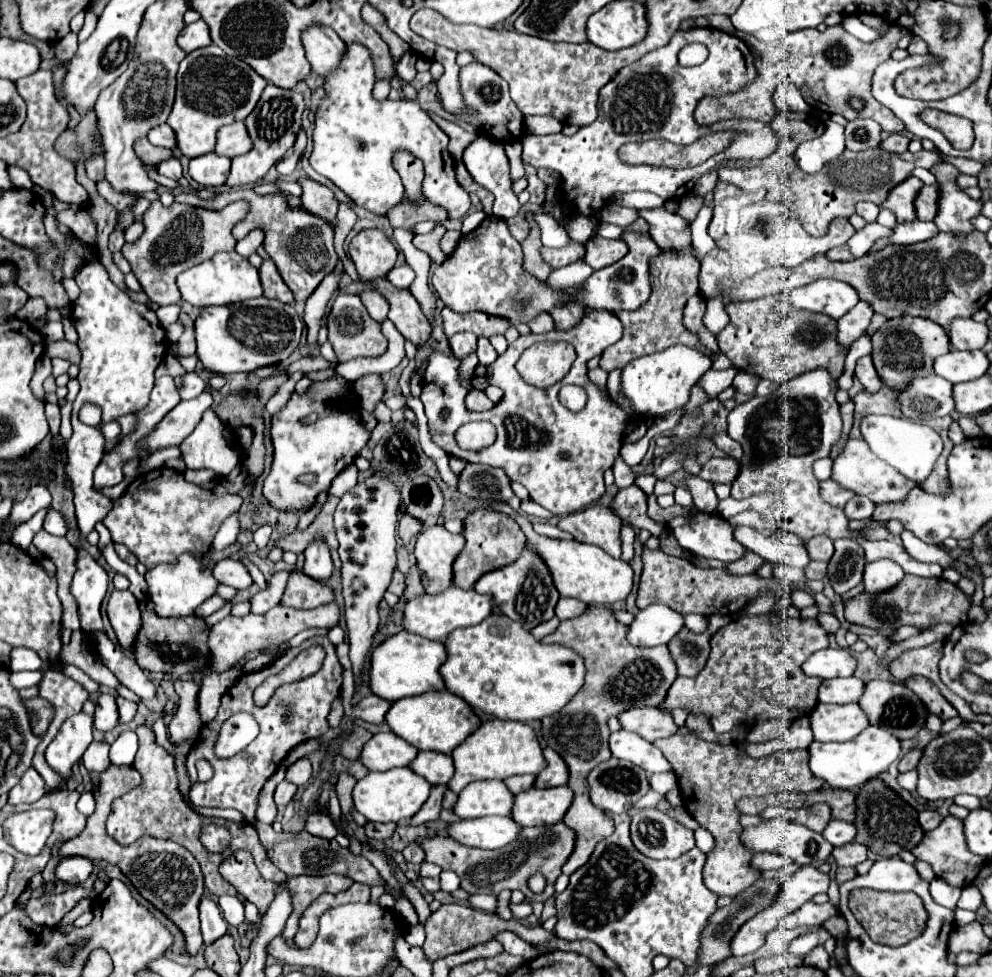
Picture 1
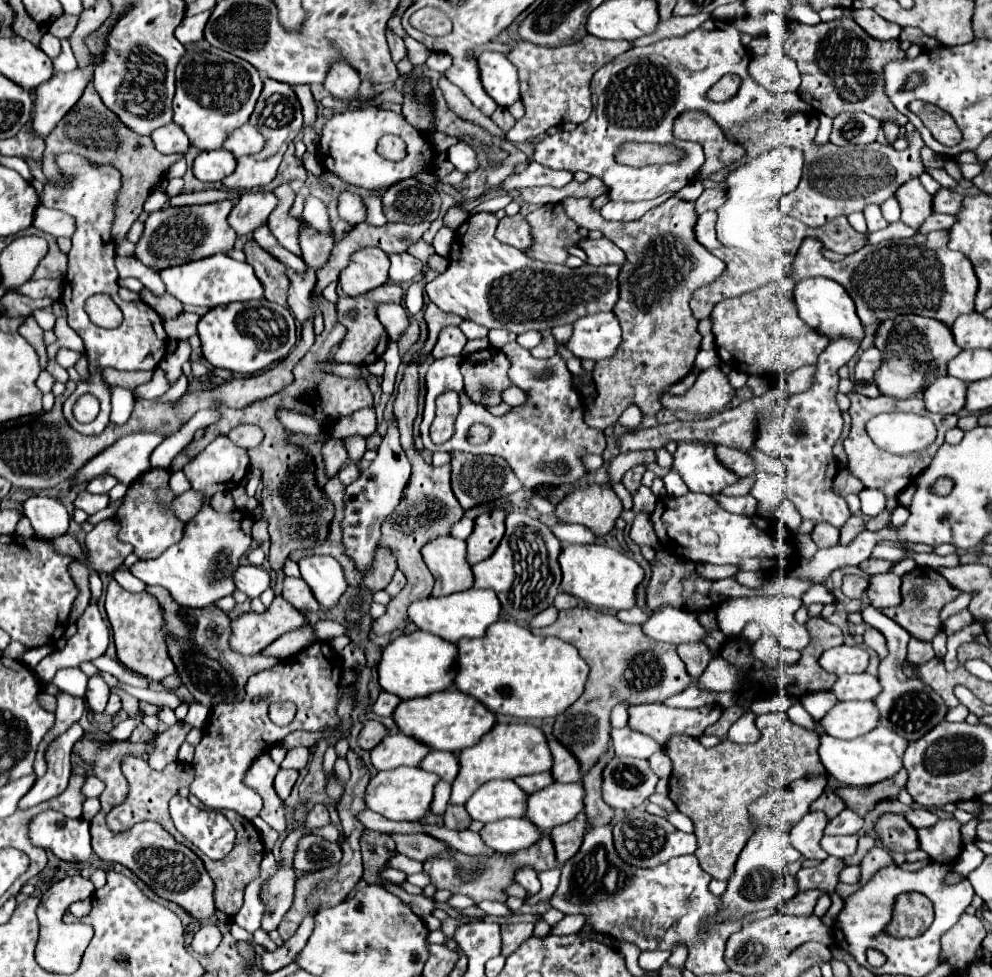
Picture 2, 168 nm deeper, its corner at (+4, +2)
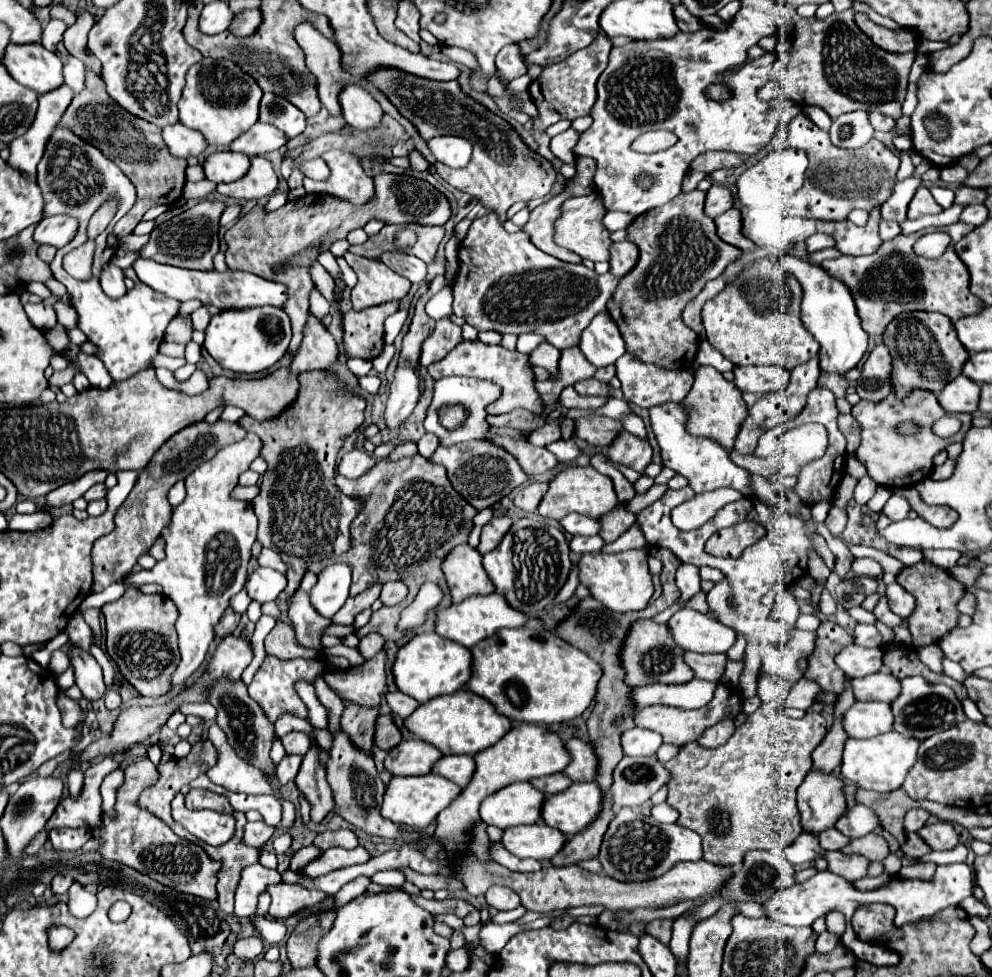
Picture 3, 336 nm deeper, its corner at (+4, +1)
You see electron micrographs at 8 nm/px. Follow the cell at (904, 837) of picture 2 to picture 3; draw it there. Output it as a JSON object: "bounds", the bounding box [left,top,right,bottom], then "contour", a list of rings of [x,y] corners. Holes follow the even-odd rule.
{"bounds":[902,833,930,859],"contour":[[[908,833],[908,841],[902,845],[902,853],[906,853],[912,859],[920,859],[922,855],[930,853],[930,845],[926,845],[916,833]]]}

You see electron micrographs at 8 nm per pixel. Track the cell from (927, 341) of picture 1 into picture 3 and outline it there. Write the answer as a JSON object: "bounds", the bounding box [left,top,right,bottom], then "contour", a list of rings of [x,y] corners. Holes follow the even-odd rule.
{"bounds":[884,311,970,397],"contour":[[[910,311],[908,325],[906,317],[896,317],[884,333],[884,343],[894,359],[892,385],[900,397],[912,389],[928,389],[940,393],[946,383],[962,373],[962,367],[970,357],[970,353],[964,351],[956,337],[954,323],[946,315],[930,311]]]}

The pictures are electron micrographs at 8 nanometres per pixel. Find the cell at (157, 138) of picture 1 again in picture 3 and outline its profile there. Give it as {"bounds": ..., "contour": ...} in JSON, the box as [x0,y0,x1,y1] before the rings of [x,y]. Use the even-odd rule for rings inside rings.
{"bounds":[162,123,208,157],"contour":[[[182,123],[164,127],[162,135],[174,157],[198,157],[208,149],[208,141],[204,139],[204,135],[200,135],[200,131],[184,127]]]}

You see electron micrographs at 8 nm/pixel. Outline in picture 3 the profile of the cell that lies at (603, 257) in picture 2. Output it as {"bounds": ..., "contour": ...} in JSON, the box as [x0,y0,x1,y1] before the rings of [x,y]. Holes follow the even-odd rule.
{"bounds":[610,241,638,279],"contour":[[[620,241],[610,247],[610,273],[622,279],[624,273],[632,271],[638,259],[638,247],[630,241]]]}

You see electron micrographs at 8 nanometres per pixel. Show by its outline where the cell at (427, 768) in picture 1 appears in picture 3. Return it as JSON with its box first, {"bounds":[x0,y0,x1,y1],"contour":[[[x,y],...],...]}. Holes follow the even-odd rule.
{"bounds":[434,755,476,787],"contour":[[[444,755],[436,765],[434,773],[454,781],[460,787],[466,787],[476,771],[474,755]]]}

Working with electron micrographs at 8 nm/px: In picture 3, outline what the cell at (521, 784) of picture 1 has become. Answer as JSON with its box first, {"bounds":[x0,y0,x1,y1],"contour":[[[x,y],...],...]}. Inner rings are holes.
{"bounds":[530,773,572,795],"contour":[[[556,773],[556,775],[548,775],[548,777],[540,777],[540,779],[532,779],[530,781],[536,789],[540,789],[546,795],[556,795],[560,791],[566,791],[572,781],[564,775],[564,773]]]}

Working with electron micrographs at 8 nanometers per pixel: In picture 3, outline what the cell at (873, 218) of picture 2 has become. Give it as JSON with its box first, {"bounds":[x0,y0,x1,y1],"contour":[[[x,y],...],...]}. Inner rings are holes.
{"bounds":[880,219,902,241],"contour":[[[882,219],[882,223],[880,223],[880,237],[882,237],[884,241],[890,241],[890,239],[898,237],[900,233],[902,233],[902,229],[900,229],[900,225],[898,225],[898,223],[884,221],[884,219]]]}

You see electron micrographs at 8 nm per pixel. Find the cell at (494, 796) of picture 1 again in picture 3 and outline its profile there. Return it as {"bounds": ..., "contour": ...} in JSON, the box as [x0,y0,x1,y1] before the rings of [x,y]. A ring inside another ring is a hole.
{"bounds":[480,783,546,829],"contour":[[[512,783],[482,801],[480,817],[486,825],[500,829],[538,823],[544,799],[546,795],[532,783]]]}

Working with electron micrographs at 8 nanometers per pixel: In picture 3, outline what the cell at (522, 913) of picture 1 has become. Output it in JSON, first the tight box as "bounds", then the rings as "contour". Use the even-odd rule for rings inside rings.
{"bounds":[486,885,520,911],"contour":[[[496,885],[496,887],[490,887],[490,889],[486,891],[486,903],[488,903],[488,907],[492,907],[492,909],[508,911],[508,909],[520,907],[520,897],[518,897],[512,889],[502,887],[502,885]]]}

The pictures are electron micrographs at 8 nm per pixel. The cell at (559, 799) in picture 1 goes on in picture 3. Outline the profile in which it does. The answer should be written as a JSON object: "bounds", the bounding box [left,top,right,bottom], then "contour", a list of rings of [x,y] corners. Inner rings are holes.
{"bounds":[542,783,604,837],"contour":[[[574,783],[564,793],[546,799],[542,819],[546,825],[572,837],[586,829],[602,809],[604,793],[598,783]]]}

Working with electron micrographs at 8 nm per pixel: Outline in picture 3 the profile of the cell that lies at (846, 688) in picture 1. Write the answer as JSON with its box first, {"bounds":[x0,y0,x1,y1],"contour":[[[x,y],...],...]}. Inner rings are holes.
{"bounds":[852,671,900,703],"contour":[[[886,671],[866,675],[862,679],[852,679],[854,695],[858,701],[886,701],[890,703],[900,695],[900,681]]]}

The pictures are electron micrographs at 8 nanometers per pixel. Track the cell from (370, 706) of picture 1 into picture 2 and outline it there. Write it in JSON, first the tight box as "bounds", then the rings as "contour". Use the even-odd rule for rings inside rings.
{"bounds":[372,692,400,716],"contour":[[[380,692],[380,696],[376,698],[376,702],[372,704],[372,712],[376,716],[392,716],[394,708],[398,706],[400,698],[394,696],[394,694],[388,694],[388,692]]]}

